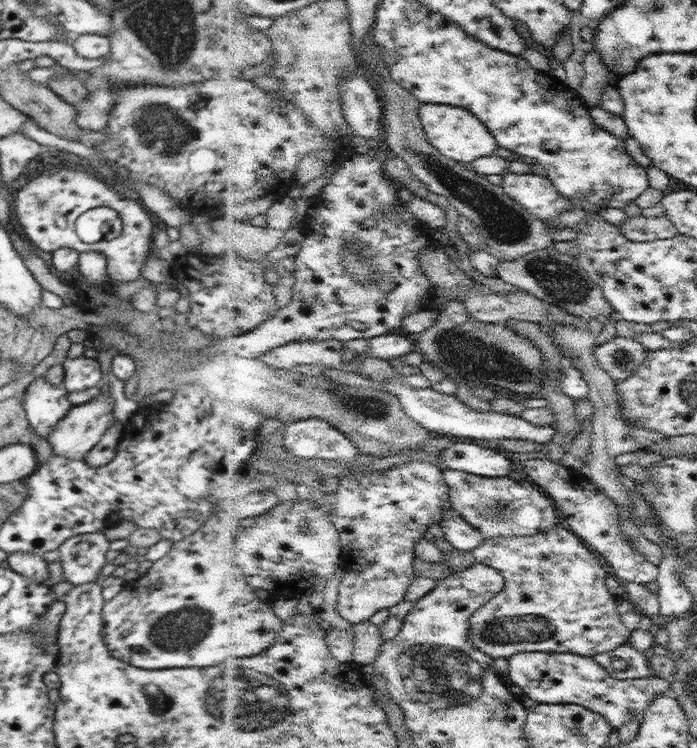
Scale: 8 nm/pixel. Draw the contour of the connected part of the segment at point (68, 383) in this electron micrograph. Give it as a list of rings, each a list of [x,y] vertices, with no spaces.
[[[67,357],[63,363],[64,380],[62,386],[68,392],[78,392],[87,388],[99,386],[102,379],[100,363],[96,358],[90,357]]]

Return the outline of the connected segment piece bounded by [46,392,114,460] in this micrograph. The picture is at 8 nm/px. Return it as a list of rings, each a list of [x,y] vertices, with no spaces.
[[[101,392],[90,402],[73,406],[46,438],[53,454],[70,460],[85,458],[111,426],[114,417],[107,400]]]

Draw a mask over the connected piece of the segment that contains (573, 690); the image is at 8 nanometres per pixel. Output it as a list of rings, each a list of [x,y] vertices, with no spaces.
[[[519,652],[509,659],[511,669],[507,679],[525,690],[523,696],[542,704],[581,704],[607,716],[619,729],[633,716],[645,716],[659,696],[670,693],[670,680],[657,675],[644,679],[614,678],[595,657],[574,652]]]

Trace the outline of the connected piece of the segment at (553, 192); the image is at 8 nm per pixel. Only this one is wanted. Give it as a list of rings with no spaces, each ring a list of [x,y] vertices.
[[[508,173],[503,185],[514,200],[520,201],[534,216],[543,221],[559,218],[566,210],[576,207],[560,192],[549,176]]]

